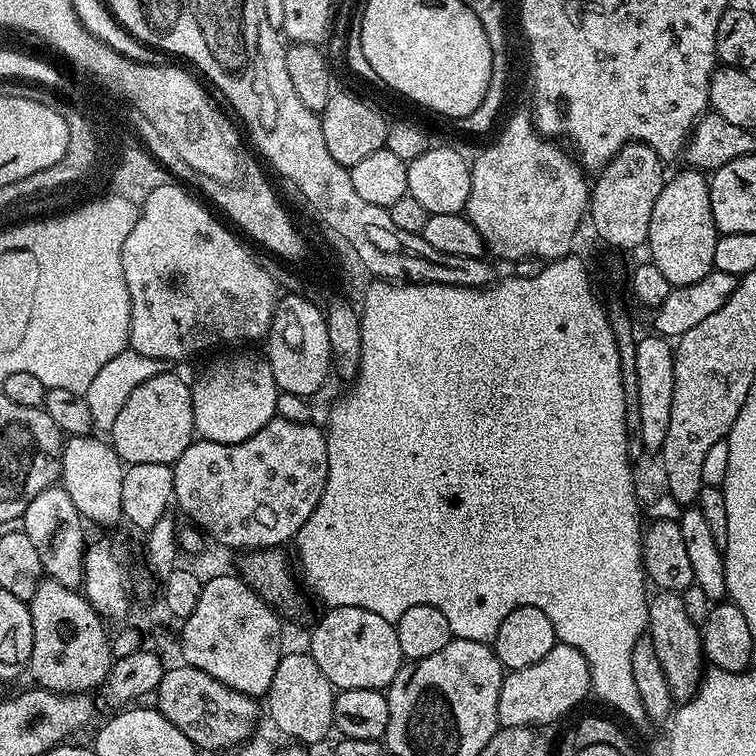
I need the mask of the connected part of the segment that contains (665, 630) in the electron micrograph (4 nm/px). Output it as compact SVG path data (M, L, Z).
M660 590L649 599L646 635L653 642L654 653L661 663L673 701L683 702L694 696L700 688L700 681L705 679L706 659L701 631L701 625L690 622L681 593Z

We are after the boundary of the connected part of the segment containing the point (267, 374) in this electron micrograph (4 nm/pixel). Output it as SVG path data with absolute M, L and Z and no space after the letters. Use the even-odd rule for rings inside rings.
M240 352L237 356L224 356L214 361L196 381L193 379L190 387L196 436L201 440L237 444L258 434L277 415L278 389L272 368L263 355Z

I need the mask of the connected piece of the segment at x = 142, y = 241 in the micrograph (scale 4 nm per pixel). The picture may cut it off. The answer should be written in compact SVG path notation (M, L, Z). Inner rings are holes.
M169 182L164 186L149 193L142 200L142 211L137 215L134 222L134 230L126 234L126 242L122 246L120 261L122 262L122 274L126 278L126 290L130 294L130 330L128 342L131 351L138 354L146 354L146 358L163 360L188 360L215 344L232 344L235 340L260 340L263 341L268 335L268 327L272 321L272 312L276 309L278 299L278 287L271 280L270 275L263 269L261 261L252 257L242 245L236 241L237 233L231 227L223 228L194 197L188 192L183 192L176 182Z

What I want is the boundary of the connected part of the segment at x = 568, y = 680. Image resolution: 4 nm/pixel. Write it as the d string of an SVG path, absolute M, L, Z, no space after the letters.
M557 642L534 666L511 670L505 675L498 694L498 718L505 728L532 728L536 724L552 724L571 708L576 708L589 695L592 675L586 658L574 646Z

